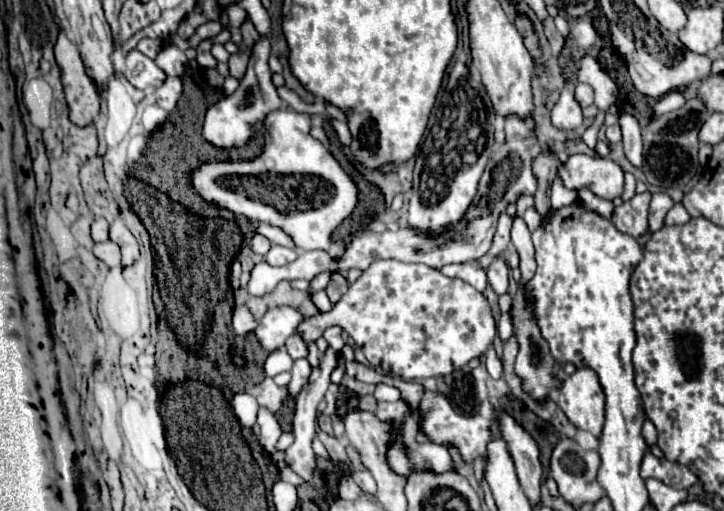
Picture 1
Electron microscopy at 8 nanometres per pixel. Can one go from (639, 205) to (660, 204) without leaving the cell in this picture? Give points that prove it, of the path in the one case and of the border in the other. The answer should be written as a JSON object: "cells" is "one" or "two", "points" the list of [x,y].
{"cells":"two","points":[[650,233],[648,215],[650,203],[652,200],[652,193]]}

